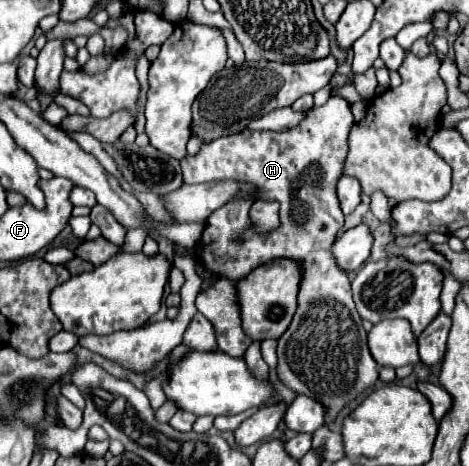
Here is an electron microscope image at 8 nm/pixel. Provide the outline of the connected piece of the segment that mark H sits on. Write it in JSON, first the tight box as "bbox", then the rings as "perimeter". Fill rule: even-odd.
{"bbox":[181,97,379,425],"perimeter":[[[331,97],[323,107],[313,107],[309,115],[293,129],[287,129],[285,133],[273,133],[273,131],[239,131],[229,137],[221,137],[209,145],[203,145],[201,151],[193,157],[185,157],[181,161],[183,169],[183,181],[185,183],[209,183],[209,181],[245,181],[255,187],[253,195],[239,197],[237,201],[225,203],[221,209],[213,211],[207,219],[205,235],[199,241],[199,249],[215,249],[219,245],[217,255],[213,253],[215,263],[201,263],[205,271],[217,275],[217,277],[229,277],[231,281],[237,281],[249,273],[251,267],[259,267],[271,259],[293,259],[301,265],[301,285],[297,293],[297,313],[293,315],[293,321],[289,329],[277,339],[277,377],[283,385],[293,389],[297,395],[313,397],[325,407],[325,425],[331,425],[339,411],[355,397],[349,395],[361,395],[365,389],[369,389],[377,377],[379,377],[379,365],[371,357],[367,347],[367,331],[363,329],[361,317],[355,309],[355,303],[351,299],[351,279],[345,271],[341,271],[331,255],[331,245],[337,239],[339,229],[345,223],[345,215],[341,213],[339,197],[337,197],[337,181],[343,175],[345,167],[345,153],[349,151],[349,131],[353,127],[353,113],[343,97]],[[253,201],[277,201],[279,203],[279,227],[267,233],[259,233],[253,227],[253,221],[249,217],[249,209]]]}

